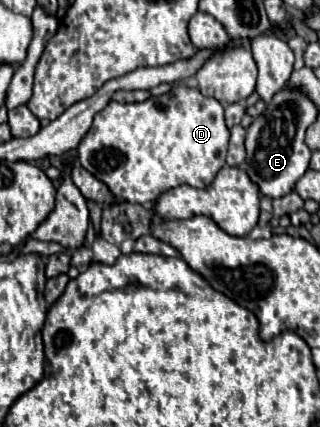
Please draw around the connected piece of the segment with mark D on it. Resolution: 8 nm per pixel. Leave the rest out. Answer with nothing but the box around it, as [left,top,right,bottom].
[78,84,230,204]

